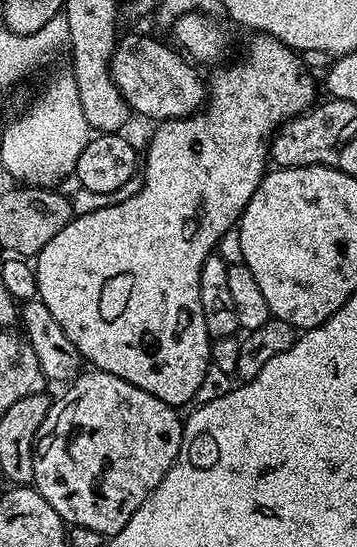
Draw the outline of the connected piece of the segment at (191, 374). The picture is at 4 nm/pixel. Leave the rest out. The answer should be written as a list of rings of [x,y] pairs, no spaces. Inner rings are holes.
[[[257,34],[254,37],[242,60],[237,60],[226,68],[217,68],[213,77],[208,77],[207,99],[200,110],[178,120],[162,120],[154,127],[157,129],[149,140],[149,149],[143,152],[141,189],[118,205],[106,206],[82,216],[74,215],[69,224],[63,226],[63,230],[59,230],[59,234],[55,234],[55,238],[51,238],[51,242],[47,242],[47,246],[43,246],[43,250],[35,257],[38,297],[51,310],[55,322],[63,326],[63,334],[67,334],[67,338],[75,342],[82,357],[88,363],[90,360],[93,363],[90,365],[96,371],[115,374],[131,382],[131,386],[139,386],[139,390],[147,390],[147,394],[155,394],[155,398],[174,406],[182,406],[181,404],[187,403],[193,395],[196,397],[211,372],[211,337],[207,330],[207,322],[203,322],[203,302],[199,302],[199,274],[203,270],[203,262],[218,247],[218,241],[227,231],[234,229],[247,202],[251,202],[271,160],[269,146],[274,132],[292,116],[308,112],[318,99],[317,84],[313,81],[314,73],[306,67],[302,57],[294,49],[273,36]]]

